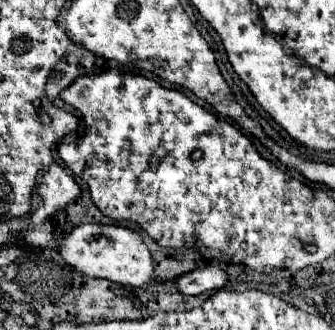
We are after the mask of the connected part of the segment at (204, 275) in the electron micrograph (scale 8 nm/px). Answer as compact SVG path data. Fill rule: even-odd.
M202 266L192 272L186 272L176 278L176 288L180 294L192 294L198 296L202 292L220 290L226 284L228 276L218 266Z

